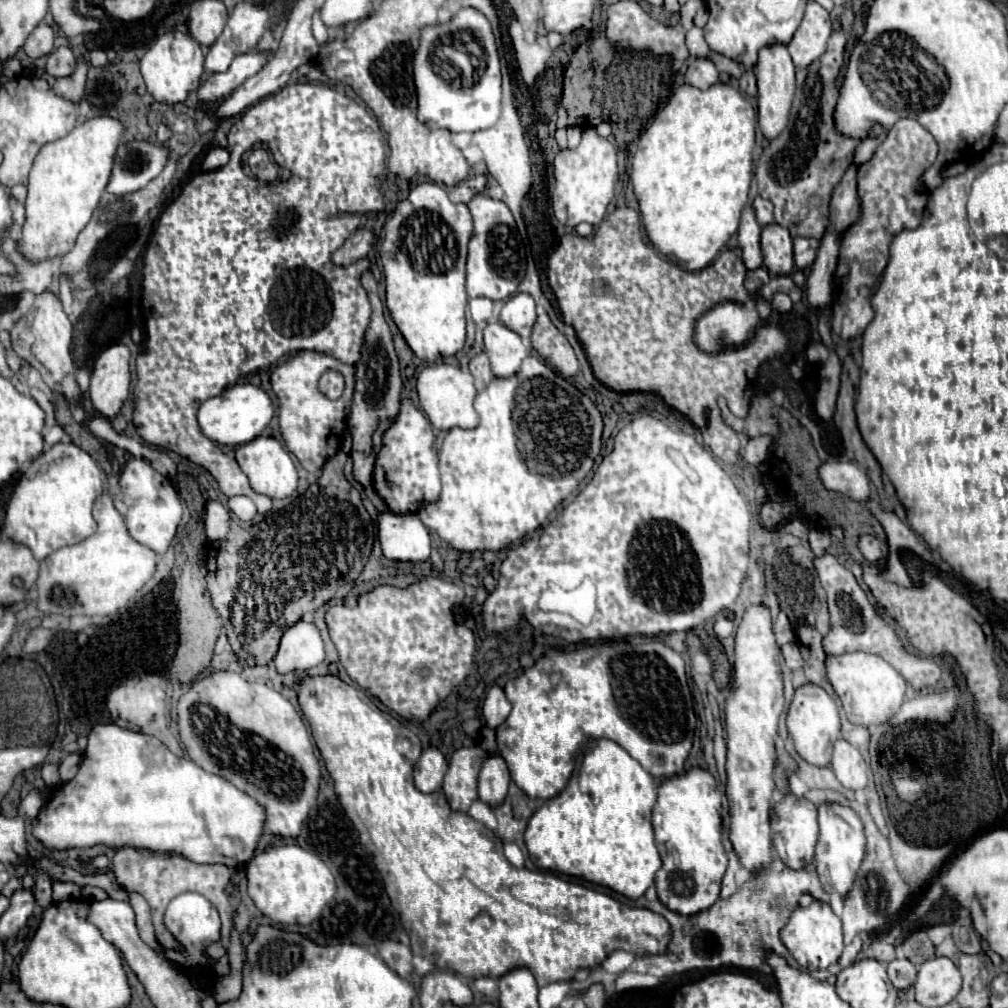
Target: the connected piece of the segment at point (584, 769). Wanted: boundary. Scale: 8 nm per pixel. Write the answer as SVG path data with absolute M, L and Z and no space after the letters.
M598 739L594 749L582 759L578 775L562 789L560 795L548 799L528 821L524 841L532 863L546 871L582 877L586 881L606 885L628 899L638 899L654 883L654 875L662 861L654 843L650 811L656 803L654 777L646 773L636 759L628 755L616 741Z

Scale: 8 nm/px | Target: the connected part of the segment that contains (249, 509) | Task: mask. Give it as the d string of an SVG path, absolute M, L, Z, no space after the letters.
M245 496L229 498L228 507L241 521L252 521L257 514L257 509L253 501Z

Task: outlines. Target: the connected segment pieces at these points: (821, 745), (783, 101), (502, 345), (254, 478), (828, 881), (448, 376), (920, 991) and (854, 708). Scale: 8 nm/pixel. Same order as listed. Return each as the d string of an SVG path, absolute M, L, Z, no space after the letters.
M812 683L800 685L794 691L792 703L786 713L786 729L792 735L794 749L806 763L826 767L830 763L830 747L834 739L840 737L840 717L838 717L836 701L818 685Z
M784 43L766 45L758 51L758 63L754 67L758 79L758 123L766 139L774 139L786 127L786 119L790 115L790 103L794 99L794 63L788 55Z
M492 323L484 329L484 345L492 373L496 377L516 375L522 361L530 355L530 347L524 345L522 337L506 329L502 323Z
M256 437L250 443L244 443L236 449L236 461L240 465L240 469L246 473L246 477L250 479L250 485L256 493L268 495L272 499L284 499L290 497L294 493L303 494L312 483L308 483L302 491L298 473L294 461L291 459L286 447L276 441L274 437Z
M824 803L818 807L818 825L820 825L820 837L816 845L814 863L820 883L828 893L836 891L844 895L846 891L850 891L850 883L854 881L854 875L866 853L862 821L850 807L844 807L840 803Z
M446 363L428 365L418 375L416 389L418 389L420 405L436 429L440 429L440 431L448 431L452 427L474 429L478 425L478 413L474 409L476 387L474 387L474 379L470 373L466 373L454 365L446 365Z
M934 957L922 963L916 979L916 1001L926 1007L940 1007L950 1003L962 987L958 967L948 957Z
M846 653L838 657L826 659L826 671L828 679L838 693L842 707L846 711L846 717L854 725L882 725L888 723L890 717L894 717L900 709L900 705L906 699L906 681L878 655L866 655L866 653Z

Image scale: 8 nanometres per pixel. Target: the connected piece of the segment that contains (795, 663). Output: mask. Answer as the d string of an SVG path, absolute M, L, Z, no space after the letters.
M786 643L782 645L782 655L784 655L784 661L790 669L798 669L802 667L802 655L800 655L800 649L796 643Z

